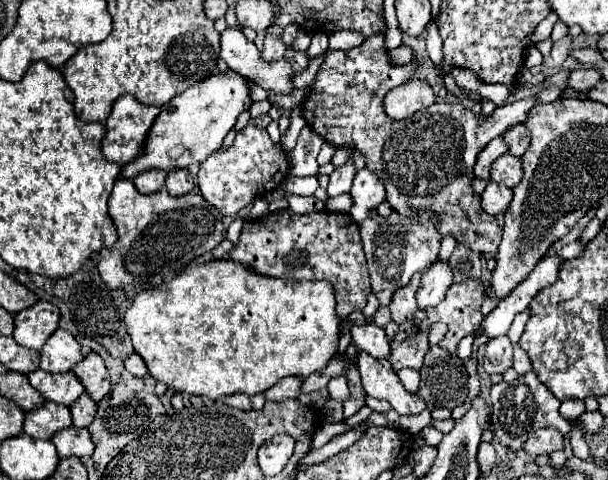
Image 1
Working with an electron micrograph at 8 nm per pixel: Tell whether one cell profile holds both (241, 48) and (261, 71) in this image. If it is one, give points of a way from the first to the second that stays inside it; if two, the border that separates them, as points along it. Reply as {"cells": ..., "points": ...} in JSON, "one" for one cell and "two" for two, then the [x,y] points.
{"cells":"one","points":[[250,62]]}

